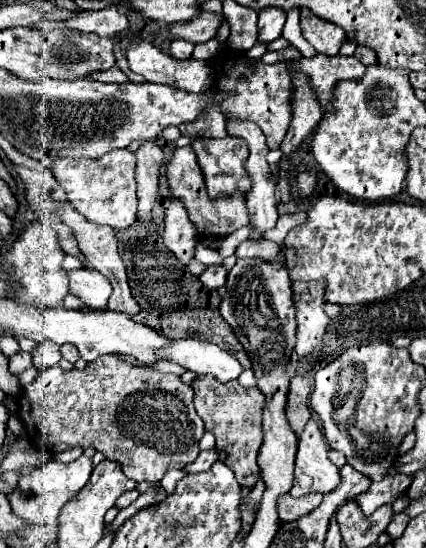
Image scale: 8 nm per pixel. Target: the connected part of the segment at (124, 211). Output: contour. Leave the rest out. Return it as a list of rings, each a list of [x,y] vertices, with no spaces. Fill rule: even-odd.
[[[114,149],[98,159],[70,159],[52,157],[52,173],[56,181],[68,195],[68,201],[80,211],[88,221],[110,225],[116,231],[128,229],[136,221],[136,157],[130,149]]]

